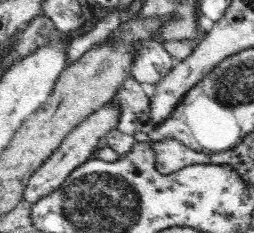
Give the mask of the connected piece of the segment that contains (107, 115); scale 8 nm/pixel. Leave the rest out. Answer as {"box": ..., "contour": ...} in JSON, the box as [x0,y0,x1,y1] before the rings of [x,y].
{"box":[24,102,120,206],"contour":[[[111,102],[91,114],[87,120],[81,122],[77,128],[70,132],[65,140],[58,146],[58,149],[31,175],[28,186],[24,191],[24,199],[33,206],[39,199],[53,194],[61,184],[65,182],[68,176],[78,166],[81,166],[85,161],[91,159],[91,154],[98,142],[111,130],[117,127],[120,118],[118,108],[114,108]]]}

